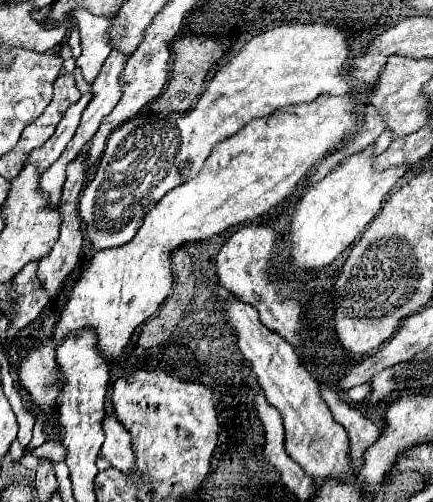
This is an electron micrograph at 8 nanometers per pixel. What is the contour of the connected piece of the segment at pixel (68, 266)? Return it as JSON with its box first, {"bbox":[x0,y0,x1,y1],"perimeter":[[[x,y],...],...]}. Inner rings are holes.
{"bbox":[37,154,85,300],"perimeter":[[[81,154],[77,160],[73,160],[67,168],[67,180],[63,184],[63,196],[61,196],[61,204],[59,204],[59,212],[61,212],[61,232],[59,232],[59,240],[55,242],[51,254],[47,258],[43,258],[39,262],[37,268],[37,278],[41,282],[41,286],[47,290],[49,298],[53,300],[59,294],[61,284],[67,280],[67,276],[77,268],[79,262],[79,252],[81,252],[81,244],[83,244],[83,234],[81,234],[81,218],[77,212],[77,200],[79,194],[83,190],[85,184],[85,170],[83,170],[83,162],[85,162],[85,154]]]}

